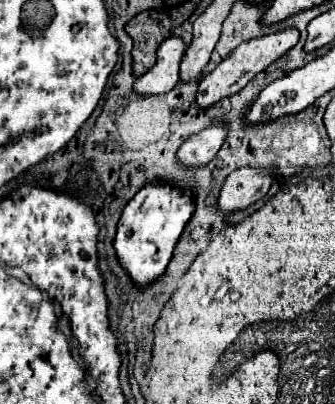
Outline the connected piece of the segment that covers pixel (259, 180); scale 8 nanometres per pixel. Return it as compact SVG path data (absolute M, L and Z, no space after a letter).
M241 167L241 169L233 171L221 187L221 193L217 199L219 213L229 215L233 211L253 205L255 201L259 201L267 195L271 183L273 183L271 171L249 169L249 167Z

